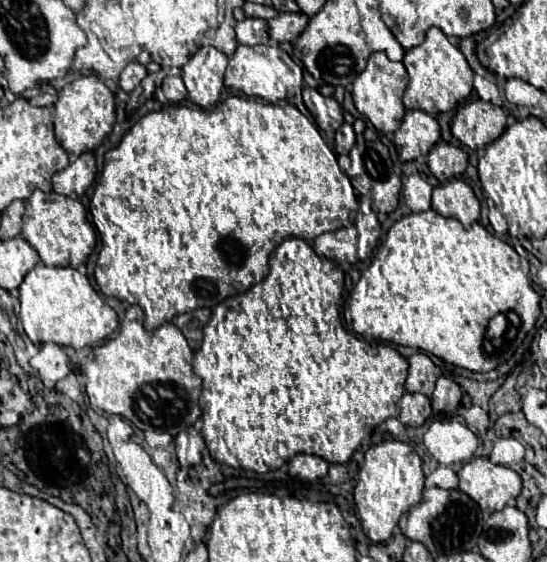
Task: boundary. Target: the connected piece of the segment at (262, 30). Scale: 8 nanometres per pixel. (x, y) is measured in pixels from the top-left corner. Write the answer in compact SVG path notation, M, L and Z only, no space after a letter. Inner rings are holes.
M247 17L247 19L239 21L235 27L235 35L237 35L237 43L241 43L241 45L259 45L259 43L267 45L269 43L267 21L263 21L263 19Z

